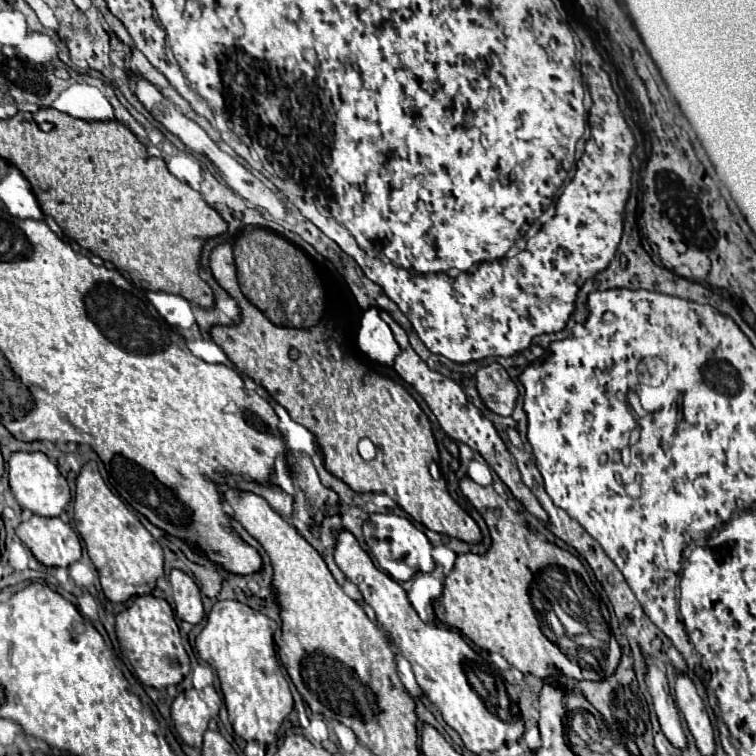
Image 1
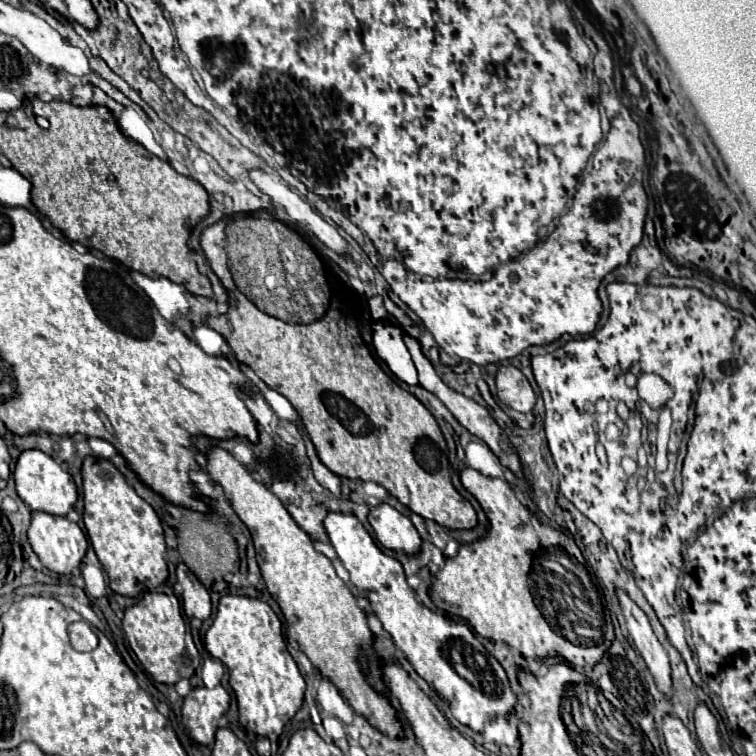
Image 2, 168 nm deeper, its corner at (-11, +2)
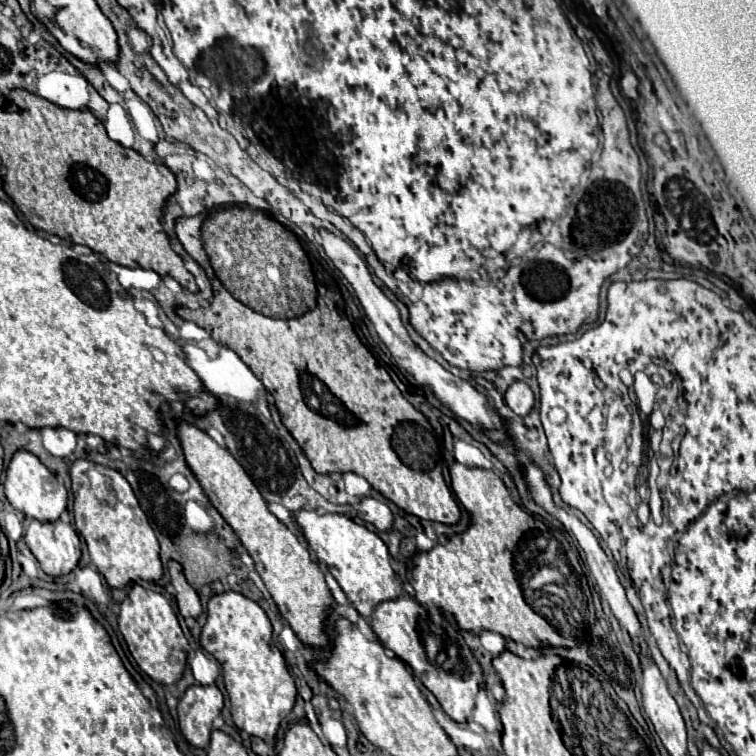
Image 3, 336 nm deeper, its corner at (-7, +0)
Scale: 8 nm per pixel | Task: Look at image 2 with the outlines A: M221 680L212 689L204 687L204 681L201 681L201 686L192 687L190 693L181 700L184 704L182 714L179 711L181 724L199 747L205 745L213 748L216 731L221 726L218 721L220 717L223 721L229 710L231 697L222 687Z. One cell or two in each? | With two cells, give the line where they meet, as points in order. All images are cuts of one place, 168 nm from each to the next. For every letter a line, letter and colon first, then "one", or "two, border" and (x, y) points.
A: one

